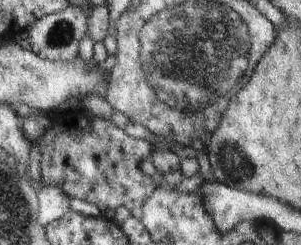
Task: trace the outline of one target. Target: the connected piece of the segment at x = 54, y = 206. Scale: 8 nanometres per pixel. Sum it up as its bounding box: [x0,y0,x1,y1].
[37,185,71,228]

